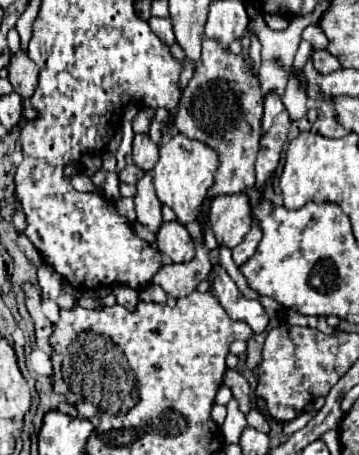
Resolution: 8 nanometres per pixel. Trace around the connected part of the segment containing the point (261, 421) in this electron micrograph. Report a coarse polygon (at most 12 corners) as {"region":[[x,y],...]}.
{"region":[[258,408],[246,414],[246,422],[260,432],[268,432],[268,422]]}

